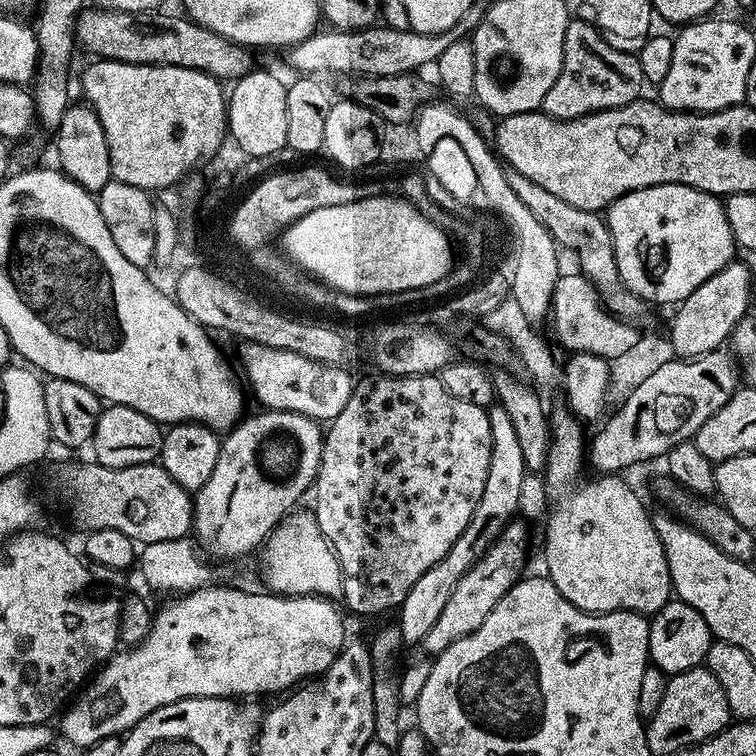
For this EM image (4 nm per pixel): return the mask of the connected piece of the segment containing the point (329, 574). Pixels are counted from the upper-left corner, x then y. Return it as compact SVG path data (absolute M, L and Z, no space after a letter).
M293 511L284 517L264 541L260 572L264 575L263 587L282 596L327 596L336 598L342 592L340 563L316 521L315 511Z

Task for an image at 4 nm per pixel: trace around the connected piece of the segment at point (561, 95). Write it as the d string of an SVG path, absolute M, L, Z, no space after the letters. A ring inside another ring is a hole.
M572 18L566 26L562 70L554 86L550 86L542 110L555 120L573 120L589 116L591 112L626 106L641 99L643 88L646 88L646 81L642 66L631 51L606 42L595 23L588 21L587 24L584 20Z

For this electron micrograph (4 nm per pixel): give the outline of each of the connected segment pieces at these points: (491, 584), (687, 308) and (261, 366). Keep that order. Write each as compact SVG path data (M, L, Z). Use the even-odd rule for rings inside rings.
M513 518L500 529L495 540L480 553L472 567L467 568L458 578L446 606L442 606L442 615L434 626L430 626L430 634L422 641L425 653L439 654L447 650L458 638L466 638L466 634L474 634L486 622L486 614L498 606L500 599L510 591L521 579L525 571L524 559L528 556L528 528Z
M733 262L718 274L706 278L694 294L681 300L675 309L676 317L672 320L670 339L675 355L680 358L705 356L707 352L715 352L720 344L731 337L732 331L742 317L749 315L748 303L752 300L752 272L744 264Z
M241 343L240 344L240 364L244 367L244 376L248 379L247 387L250 389L252 387L252 392L256 395L256 400L260 403L259 407L264 410L271 410L273 412L293 412L294 414L302 414L303 416L308 416L312 420L317 422L331 422L334 418L338 418L338 414L342 414L342 409L346 406L346 402L350 402L350 394L354 387L354 379L348 373L349 369L347 367L340 367L338 365L328 365L326 362L314 361L308 357L303 357L302 354L294 353L293 350L288 349L275 349L274 346L258 345L253 343Z

